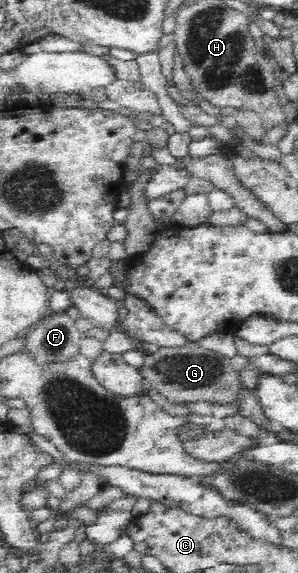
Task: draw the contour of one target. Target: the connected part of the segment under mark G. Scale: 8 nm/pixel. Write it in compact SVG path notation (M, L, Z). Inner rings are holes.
M191 342L181 347L161 347L155 353L147 353L143 357L143 365L139 368L142 378L148 387L155 388L171 403L207 403L238 405L236 398L238 389L243 385L239 371L249 366L249 358L237 354L231 359L213 353Z

